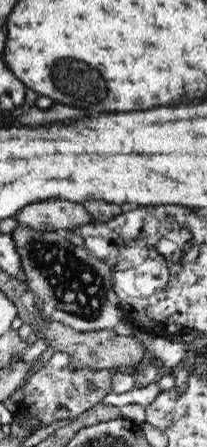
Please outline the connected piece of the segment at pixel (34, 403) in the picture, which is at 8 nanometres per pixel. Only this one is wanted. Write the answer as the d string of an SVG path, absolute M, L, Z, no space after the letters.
M54 353L46 366L27 380L24 402L16 414L34 415L41 421L42 427L48 426L51 422L76 419L86 410L98 405L102 398L113 390L112 380L115 371L71 370L69 361L70 358L66 354Z

